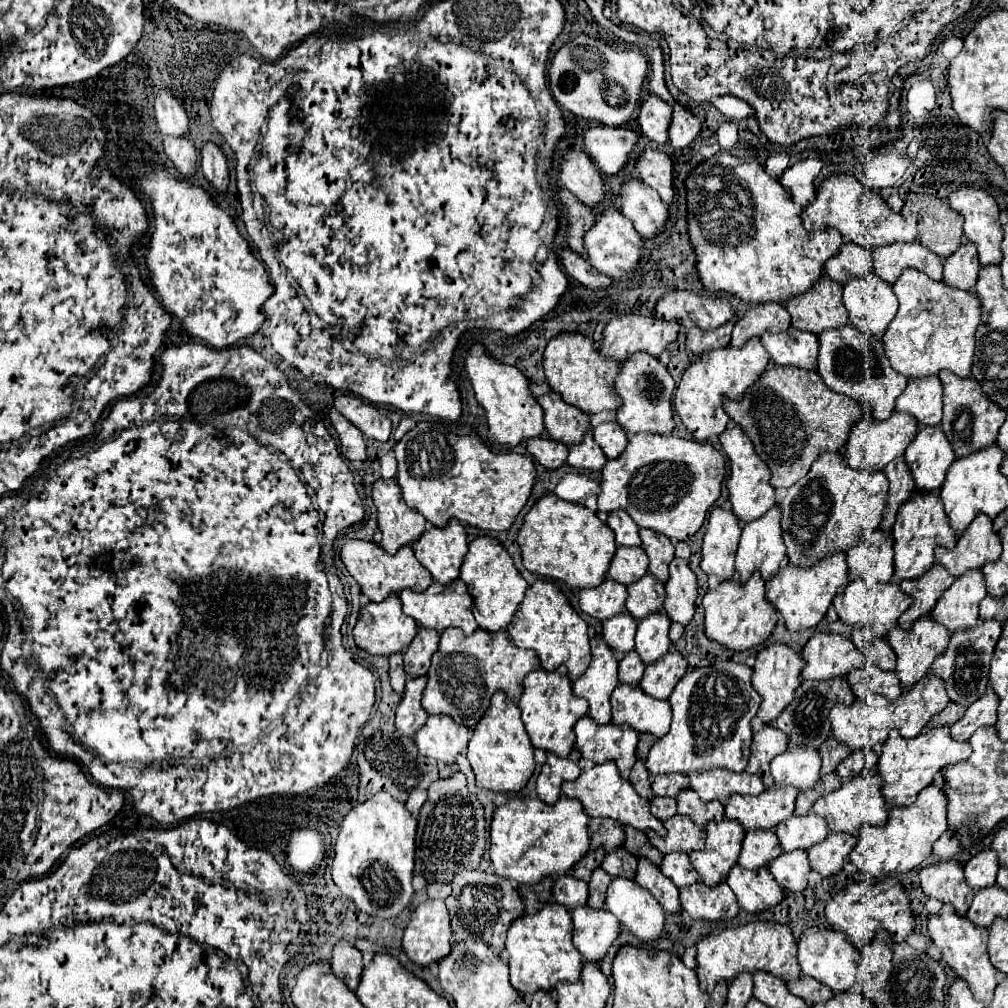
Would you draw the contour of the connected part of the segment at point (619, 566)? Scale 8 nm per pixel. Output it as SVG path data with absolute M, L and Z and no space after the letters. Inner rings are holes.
M617 547L611 565L607 569L607 577L631 585L647 573L647 555L643 547Z

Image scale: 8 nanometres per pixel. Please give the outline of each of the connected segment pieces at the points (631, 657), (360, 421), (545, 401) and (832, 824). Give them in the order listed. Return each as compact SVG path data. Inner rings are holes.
M629 651L619 663L619 681L639 683L643 671L645 671L645 663L641 663L641 657L637 657L637 651Z
M335 395L335 409L347 417L365 437L387 441L391 435L391 421L387 417L381 417L377 409L371 403L365 403L363 399L355 395Z
M555 391L535 399L545 411L545 429L555 441L563 441L567 445L581 443L581 437L589 425L589 417L581 409L565 403Z
M871 769L867 773L851 777L833 793L817 799L813 803L813 811L827 819L831 831L845 831L845 833L855 835L865 825L885 825L887 823L887 807L885 805L887 805L885 799L881 799L881 775L877 775L877 771Z

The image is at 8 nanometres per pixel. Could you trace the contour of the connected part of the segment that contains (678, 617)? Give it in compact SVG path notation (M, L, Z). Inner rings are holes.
M675 557L671 561L665 591L667 591L667 599L663 603L663 609L667 611L671 621L679 621L687 625L695 615L697 577L685 559Z

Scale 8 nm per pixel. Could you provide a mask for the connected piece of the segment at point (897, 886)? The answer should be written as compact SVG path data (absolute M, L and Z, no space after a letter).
M893 877L877 883L859 881L859 883L847 885L841 893L837 893L827 903L825 915L829 925L837 931L843 931L857 949L865 947L873 939L877 927L887 929L897 941L905 941L907 935L913 931L913 911L909 905L909 897L903 885Z

